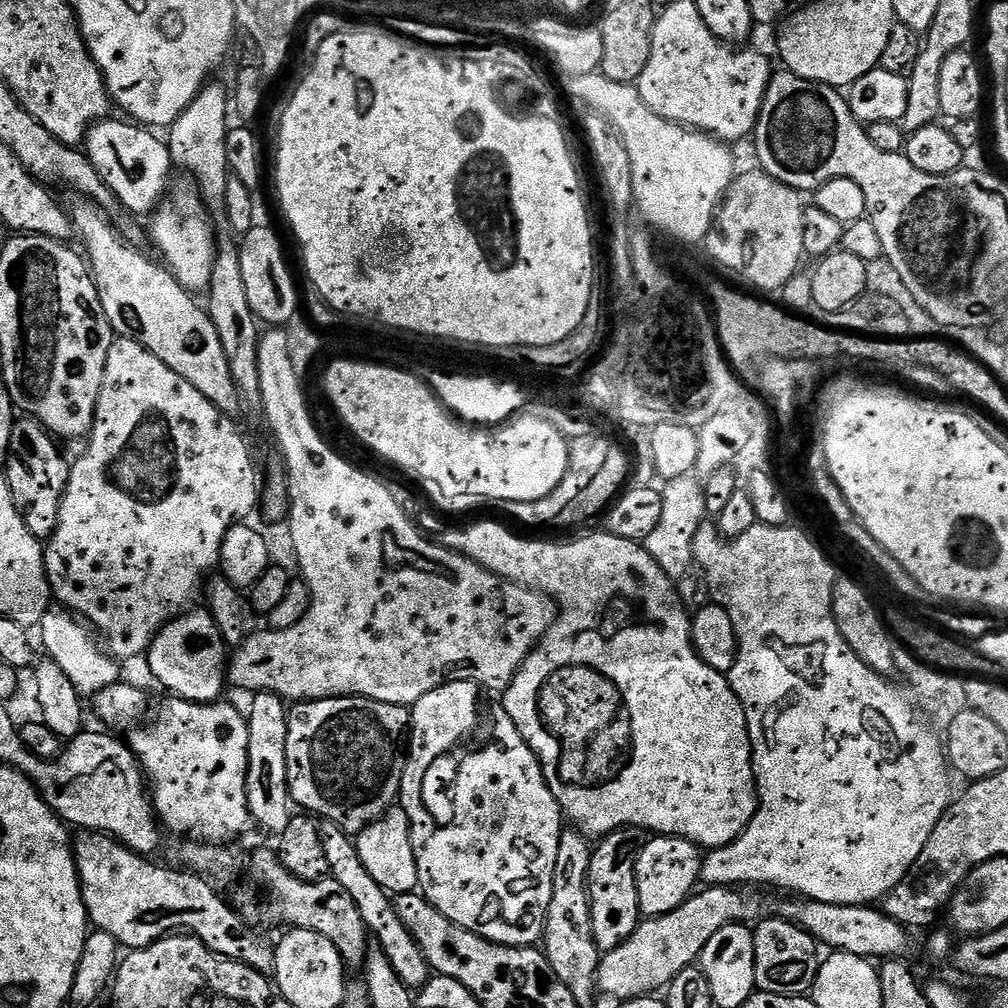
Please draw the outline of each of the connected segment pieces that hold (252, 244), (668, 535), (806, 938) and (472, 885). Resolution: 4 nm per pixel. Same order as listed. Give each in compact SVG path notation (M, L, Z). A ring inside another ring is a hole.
M254 226L243 233L239 241L242 281L246 288L246 302L254 310L257 320L264 326L288 326L298 315L296 309L296 284L280 245L280 236L269 226Z
M679 476L668 482L661 492L663 494L662 521L658 522L652 534L644 541L651 557L662 567L666 575L673 580L685 576L689 566L693 565L693 538L707 517L703 485L692 476Z
M761 919L752 928L757 989L779 996L803 996L811 993L822 963L818 941L805 928L799 928L790 920L768 919Z
M494 703L493 712L486 715L490 718L490 722L487 722L490 726L490 732L488 732L490 740L485 740L488 746L486 748L477 747L469 760L459 761L456 782L451 787L456 824L444 828L444 832L436 832L436 836L432 836L432 840L428 840L428 848L424 848L424 840L412 840L414 858L418 866L418 885L424 886L427 883L432 884L435 880L440 880L425 890L423 899L435 906L442 914L446 914L446 918L450 918L450 922L454 922L495 944L505 944L511 948L527 948L535 945L544 934L543 918L548 913L550 906L550 894L554 882L554 858L558 858L558 846L560 845L560 833L562 831L562 823L560 824L562 813L550 786L546 782L544 771L534 754L534 750L530 750L530 746L518 734L510 714L506 714L503 703Z

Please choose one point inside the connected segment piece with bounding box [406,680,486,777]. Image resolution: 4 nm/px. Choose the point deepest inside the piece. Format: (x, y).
(437, 721)

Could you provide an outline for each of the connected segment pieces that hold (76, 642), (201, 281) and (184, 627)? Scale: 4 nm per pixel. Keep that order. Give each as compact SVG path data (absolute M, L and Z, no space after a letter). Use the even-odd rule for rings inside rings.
M51 605L38 625L38 633L47 650L49 659L62 667L74 688L82 698L92 698L97 692L113 685L121 679L119 663L109 656L98 644L92 642L84 627L68 610L61 605Z
M192 182L173 183L156 211L151 213L151 220L150 240L156 243L157 250L164 255L163 263L168 271L189 292L203 293L209 287L212 267L215 264L217 230L214 227L213 213L201 200L197 185Z
M189 610L178 619L168 623L156 635L146 653L152 676L164 688L169 688L173 697L192 700L196 704L211 704L219 701L226 689L226 669L230 659L229 649L222 634L207 610Z

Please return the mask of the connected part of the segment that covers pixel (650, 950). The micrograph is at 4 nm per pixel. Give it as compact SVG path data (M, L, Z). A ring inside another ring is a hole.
M708 886L703 890L705 892L697 891L666 914L641 919L640 925L636 927L634 934L630 934L630 938L626 938L626 942L601 955L596 983L603 995L605 992L606 995L613 996L617 1002L623 1002L634 1000L637 996L659 993L659 988L667 989L682 969L693 967L699 961L700 951L706 946L706 942L710 942L710 938L714 938L714 934L718 934L718 930L722 930L722 926L737 922L756 922L765 915L764 900L756 893L759 891L737 890L732 886Z

